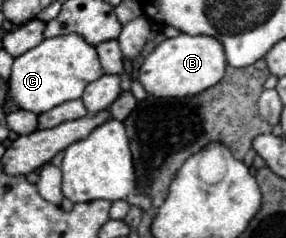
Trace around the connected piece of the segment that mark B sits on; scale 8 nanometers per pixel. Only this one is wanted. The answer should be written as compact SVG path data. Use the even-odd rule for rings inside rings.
M178 34L176 38L166 38L158 44L152 54L144 60L138 80L148 94L158 98L184 98L194 96L214 84L218 84L226 70L224 46L218 38L212 36L190 36Z

